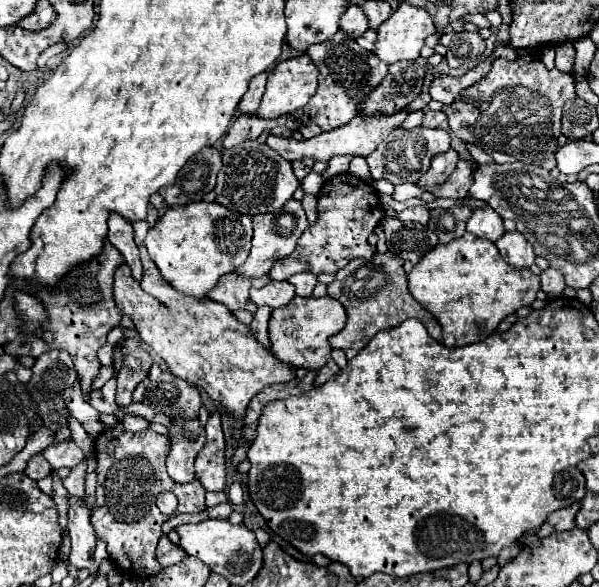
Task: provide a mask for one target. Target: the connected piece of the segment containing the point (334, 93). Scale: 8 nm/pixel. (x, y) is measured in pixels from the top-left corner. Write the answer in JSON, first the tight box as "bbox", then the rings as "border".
{"bbox":[297,30,389,132],"border":[[[341,30],[333,38],[309,46],[307,54],[319,68],[319,88],[315,96],[309,100],[309,104],[305,106],[305,110],[297,116],[297,120],[301,124],[315,122],[325,132],[347,124],[357,114],[359,102],[363,102],[369,96],[369,92],[381,84],[381,80],[389,70],[389,64],[379,60],[375,52],[361,48],[355,40],[347,38]]]}

